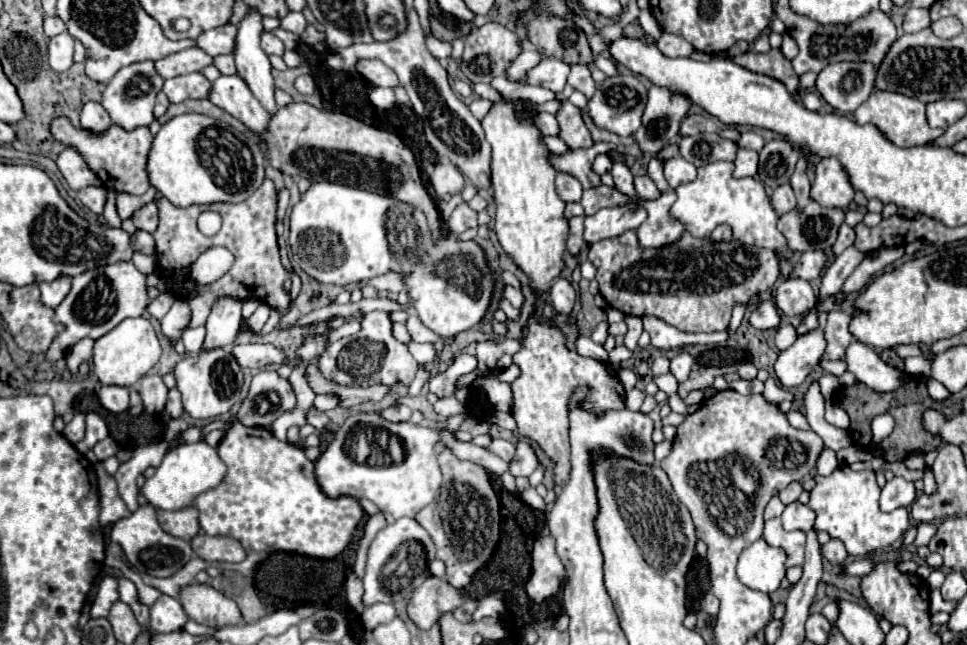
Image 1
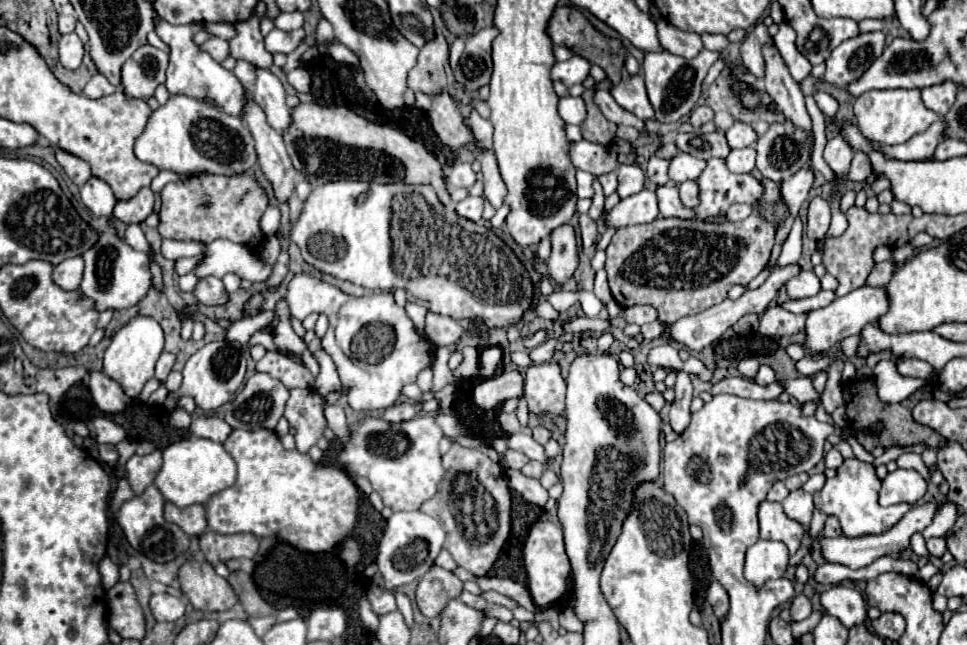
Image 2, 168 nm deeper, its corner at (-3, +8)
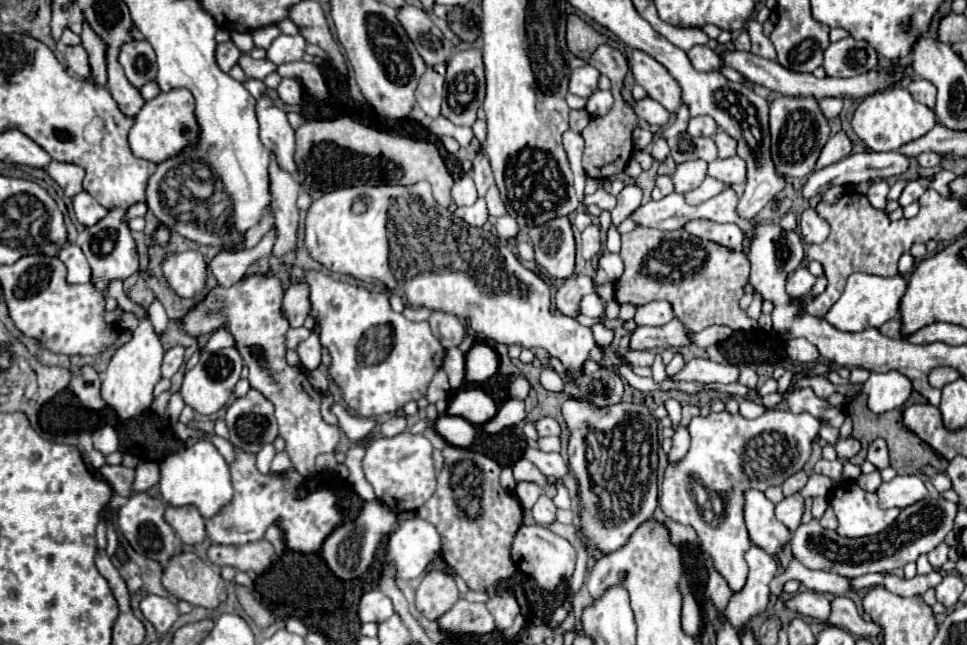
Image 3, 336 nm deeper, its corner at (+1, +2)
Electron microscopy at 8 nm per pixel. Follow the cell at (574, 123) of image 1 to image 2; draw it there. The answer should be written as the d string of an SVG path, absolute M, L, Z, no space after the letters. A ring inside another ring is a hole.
M583 92L583 100L585 100L585 106L587 106L587 118L581 124L583 138L587 138L591 142L599 142L599 144L609 144L611 138L615 136L617 126L611 124L607 118L603 120L603 114L595 106L591 92ZM603 126L605 126L605 130L603 130Z

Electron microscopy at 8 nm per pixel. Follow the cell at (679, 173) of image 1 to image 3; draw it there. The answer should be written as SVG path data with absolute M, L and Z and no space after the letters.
M691 160L691 162L679 164L673 174L675 192L685 194L685 192L697 188L705 176L707 176L707 162L703 162L703 160Z

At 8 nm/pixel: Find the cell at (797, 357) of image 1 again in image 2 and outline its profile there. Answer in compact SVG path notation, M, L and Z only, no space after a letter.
M861 286L841 298L835 298L829 306L813 310L807 314L807 324L805 324L805 348L807 354L819 354L827 352L833 348L837 342L841 342L847 336L853 336L861 332L869 322L879 320L887 312L887 294L883 288L871 288L871 286Z

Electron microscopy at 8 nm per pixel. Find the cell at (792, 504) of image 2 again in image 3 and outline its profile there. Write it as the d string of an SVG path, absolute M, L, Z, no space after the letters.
M793 494L793 496L787 496L783 498L783 502L779 502L775 506L775 514L777 518L789 528L789 530L795 530L801 522L801 516L803 516L803 510L805 510L805 504L803 504L803 496L801 494Z

